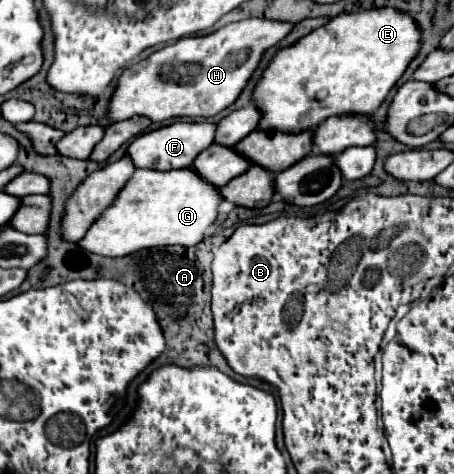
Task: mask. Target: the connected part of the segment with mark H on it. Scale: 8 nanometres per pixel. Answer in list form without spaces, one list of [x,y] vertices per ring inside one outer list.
[[[263,16],[227,24],[207,36],[181,38],[175,44],[153,52],[147,60],[123,70],[111,98],[109,118],[119,122],[139,114],[151,118],[153,122],[163,122],[183,116],[215,116],[239,98],[259,68],[263,54],[289,36],[291,30],[291,22]]]

